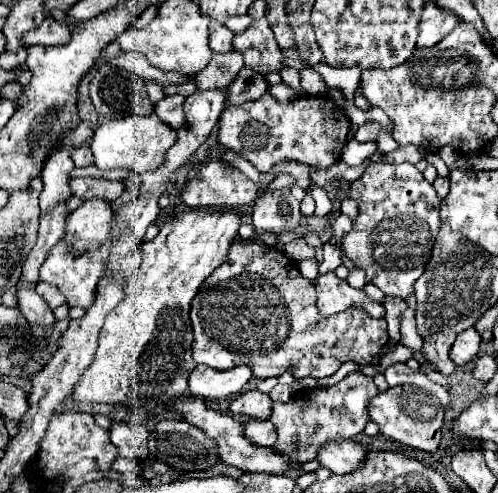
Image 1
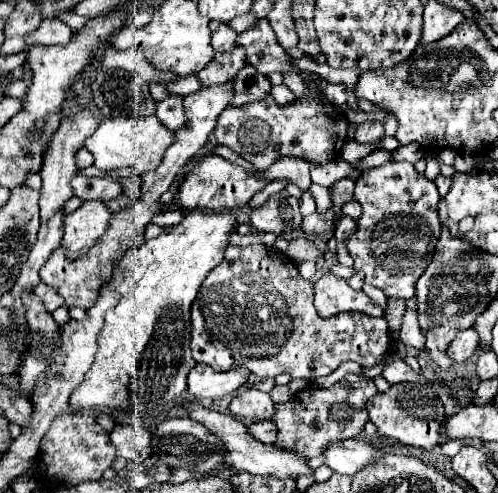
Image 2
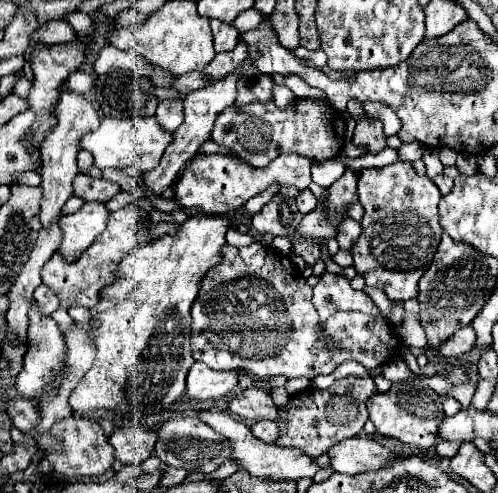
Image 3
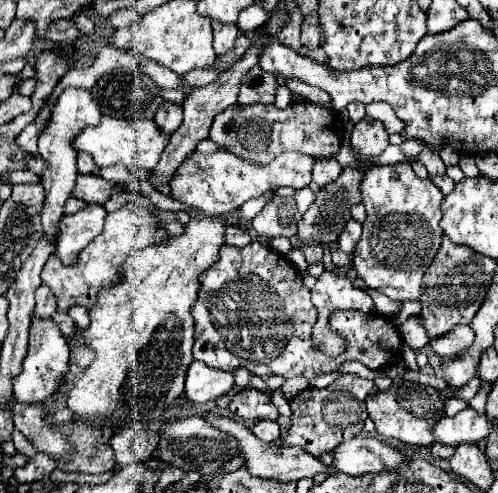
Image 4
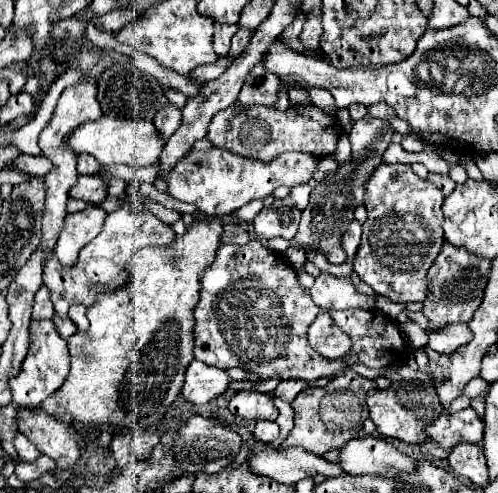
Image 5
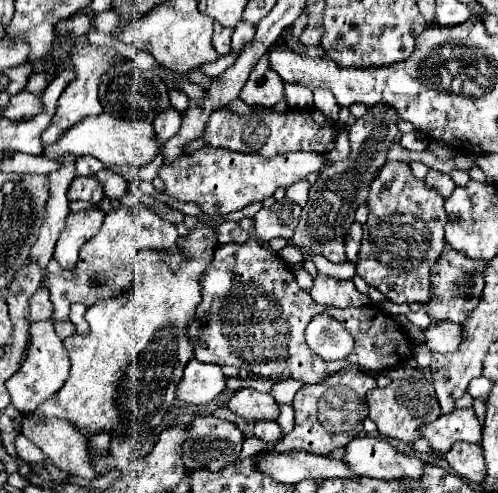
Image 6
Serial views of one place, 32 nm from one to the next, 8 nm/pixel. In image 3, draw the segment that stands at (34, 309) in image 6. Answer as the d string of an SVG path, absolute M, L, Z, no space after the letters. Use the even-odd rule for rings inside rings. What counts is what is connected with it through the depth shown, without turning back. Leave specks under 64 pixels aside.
M40 284L40 286L34 290L34 298L36 298L42 314L52 314L56 308L60 308L58 296L56 296L46 284Z

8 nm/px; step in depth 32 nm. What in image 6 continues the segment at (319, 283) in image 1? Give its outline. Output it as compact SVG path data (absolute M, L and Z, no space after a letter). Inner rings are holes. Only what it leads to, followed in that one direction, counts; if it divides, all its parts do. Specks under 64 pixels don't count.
M318 274L314 278L314 286L310 288L312 300L320 306L336 306L336 308L350 308L350 306L372 306L372 300L358 292L352 280L338 280L332 276Z

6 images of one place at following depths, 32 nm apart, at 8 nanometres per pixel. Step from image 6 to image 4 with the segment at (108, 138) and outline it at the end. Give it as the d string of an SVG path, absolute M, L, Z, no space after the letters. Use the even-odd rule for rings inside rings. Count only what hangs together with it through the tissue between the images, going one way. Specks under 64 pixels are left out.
M102 116L100 126L96 128L84 128L82 134L78 134L78 138L74 140L76 150L84 150L88 154L92 154L94 162L98 168L104 166L114 166L114 164L122 164L122 166L134 166L134 168L142 168L142 170L152 170L158 160L162 150L166 148L170 136L166 136L154 120L148 118L112 118L112 116Z

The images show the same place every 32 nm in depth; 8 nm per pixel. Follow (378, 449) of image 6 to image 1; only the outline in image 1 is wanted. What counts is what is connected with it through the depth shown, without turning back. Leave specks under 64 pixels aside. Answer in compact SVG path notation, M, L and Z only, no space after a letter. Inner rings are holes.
M328 440L318 448L316 460L320 466L332 470L334 474L348 474L362 464L368 448L352 440Z

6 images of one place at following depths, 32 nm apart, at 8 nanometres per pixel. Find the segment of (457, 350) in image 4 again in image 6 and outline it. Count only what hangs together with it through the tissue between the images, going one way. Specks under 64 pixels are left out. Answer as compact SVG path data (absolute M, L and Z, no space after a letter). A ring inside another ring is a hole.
M448 320L444 324L432 324L428 330L424 330L424 334L426 334L426 346L440 354L454 352L464 340L462 326L452 324Z

